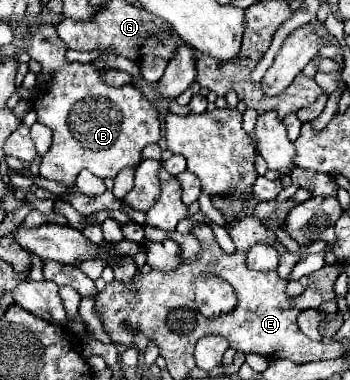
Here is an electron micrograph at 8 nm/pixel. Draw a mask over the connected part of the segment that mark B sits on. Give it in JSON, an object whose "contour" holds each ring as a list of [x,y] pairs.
{"contour":[[[24,25],[20,29],[20,35],[24,39],[22,51],[26,51],[32,59],[36,59],[42,65],[38,77],[44,77],[44,85],[40,87],[38,95],[32,99],[32,109],[38,115],[38,123],[46,125],[54,135],[50,149],[42,157],[40,175],[46,179],[60,181],[66,187],[72,187],[76,175],[82,169],[90,169],[94,175],[106,179],[106,177],[116,177],[124,167],[136,167],[140,163],[142,149],[150,143],[158,143],[160,139],[158,111],[150,105],[150,101],[134,85],[122,85],[122,87],[106,85],[102,79],[104,71],[94,67],[94,63],[66,61],[64,57],[66,45],[58,39],[58,33],[52,25]]]}

